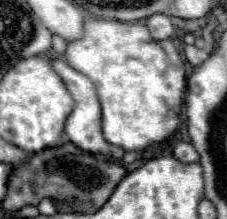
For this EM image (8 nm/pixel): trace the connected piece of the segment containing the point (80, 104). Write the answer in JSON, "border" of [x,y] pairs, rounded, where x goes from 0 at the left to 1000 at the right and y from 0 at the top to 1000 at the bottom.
{"border":[[[251,265],[233,274],[233,311],[242,329],[269,347],[269,365],[286,374],[295,411],[313,420],[322,457],[330,457],[330,493],[322,511],[295,530],[295,557],[286,557],[286,603],[304,621],[304,639],[322,658],[339,658],[357,685],[374,694],[401,694],[401,703],[471,703],[471,712],[498,712],[515,731],[542,721],[551,685],[533,685],[524,667],[507,658],[480,658],[463,630],[454,630],[454,603],[445,603],[445,484],[436,484],[436,457],[427,457],[427,420],[419,420],[419,393],[410,374],[366,347],[357,329],[339,329],[330,311],[313,311],[278,265]]]}

